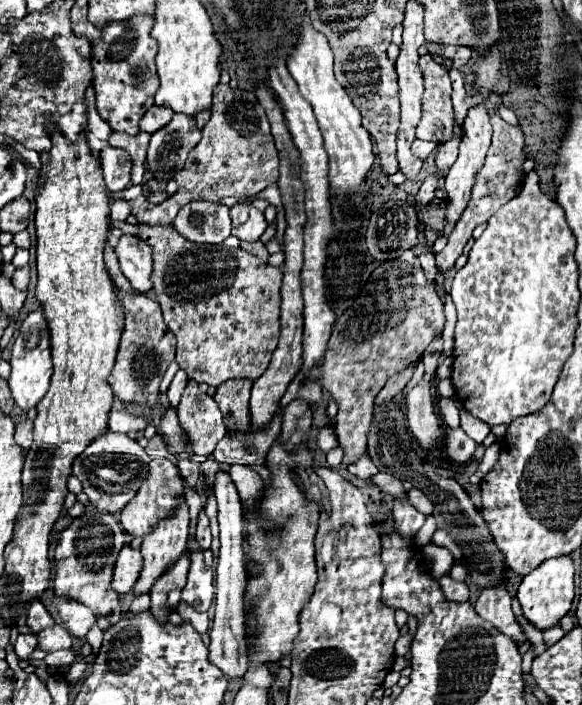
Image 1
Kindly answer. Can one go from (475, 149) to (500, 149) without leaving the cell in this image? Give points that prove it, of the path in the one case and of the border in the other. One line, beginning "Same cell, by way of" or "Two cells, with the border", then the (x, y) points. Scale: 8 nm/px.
Two cells, with the border (468, 203), (470, 202), (474, 185), (477, 183), (478, 173), (483, 167), (491, 145), (493, 129), (489, 118), (492, 114)

